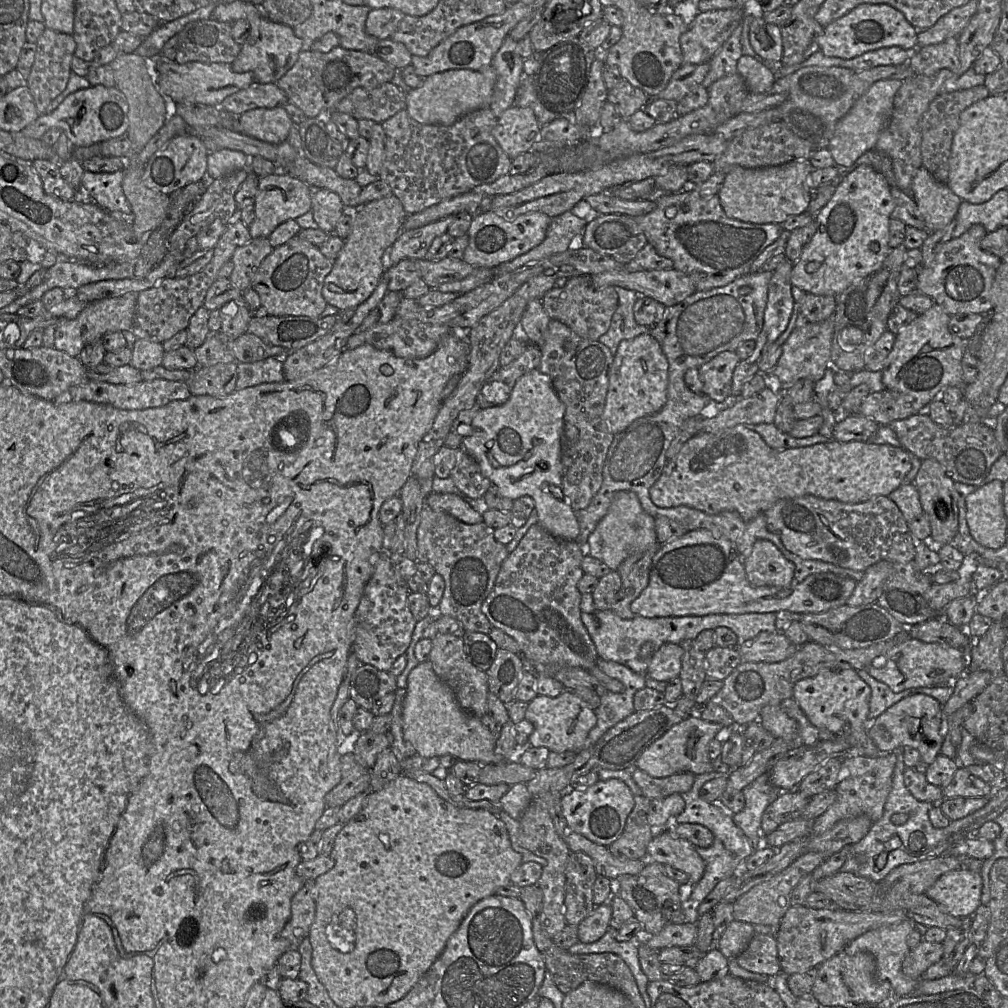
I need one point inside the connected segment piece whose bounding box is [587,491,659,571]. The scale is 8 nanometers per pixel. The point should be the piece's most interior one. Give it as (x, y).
(626, 529)

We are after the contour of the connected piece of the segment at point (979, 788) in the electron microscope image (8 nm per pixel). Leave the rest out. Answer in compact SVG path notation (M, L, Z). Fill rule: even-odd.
M960 766L952 780L942 788L943 798L986 797L992 795L992 787L982 779L971 774L966 767Z

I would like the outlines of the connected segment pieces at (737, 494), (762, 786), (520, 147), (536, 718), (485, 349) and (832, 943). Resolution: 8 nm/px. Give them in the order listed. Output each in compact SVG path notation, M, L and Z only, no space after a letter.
M739 424L717 432L700 432L689 439L679 453L667 461L660 477L650 488L650 498L661 508L688 506L707 514L736 511L746 521L786 498L812 495L842 503L862 503L876 496L888 496L905 483L912 467L911 455L902 447L890 444L840 442L834 439L813 446L778 450L770 447L748 425Z
M764 773L747 785L742 793L744 808L732 815L735 825L750 840L754 849L763 844L761 819L765 809L782 792L772 785L768 773Z
M512 105L497 119L493 135L501 149L514 159L532 149L541 127L532 108Z
M564 689L557 697L537 695L528 703L525 719L533 724L534 730L529 735L528 743L535 747L546 747L549 751L578 753L586 747L589 731L597 722L596 715L585 702L573 691Z
M542 274L530 278L498 308L482 317L475 326L467 331L467 341L470 344L468 368L461 376L453 392L443 401L431 429L421 439L411 468L411 474L420 482L424 495L424 505L425 498L433 492L434 455L445 444L453 422L461 411L471 408L476 403L482 385L491 380L490 377L500 368L500 353L506 343L517 335L520 321L528 302L533 299L542 300L545 293L553 288L557 279L568 279L559 277L556 274Z
M806 905L790 906L782 917L776 932L781 972L787 975L805 973L843 951L852 940L863 933L895 925L909 918L912 916L904 910L850 911L841 908L812 909Z

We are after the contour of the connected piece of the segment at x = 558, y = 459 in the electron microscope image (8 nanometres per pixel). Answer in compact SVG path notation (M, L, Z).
M539 368L532 369L516 380L505 403L478 411L470 424L471 433L462 439L461 448L477 461L483 475L504 497L512 500L525 495L532 497L538 514L537 524L544 530L556 538L575 541L580 533L577 515L562 492L565 407L550 376L542 373Z

